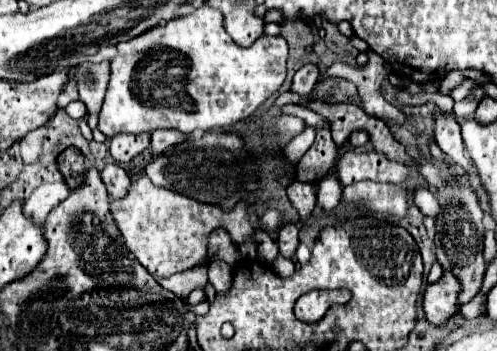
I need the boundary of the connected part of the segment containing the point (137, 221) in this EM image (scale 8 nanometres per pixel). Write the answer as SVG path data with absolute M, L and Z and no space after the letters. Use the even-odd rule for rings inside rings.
M147 176L131 182L129 192L111 202L113 220L123 236L125 248L135 254L141 266L151 274L171 276L207 262L207 244L211 230L227 224L247 224L247 204L237 202L235 208L223 210L215 204L203 204L183 194L157 188Z

